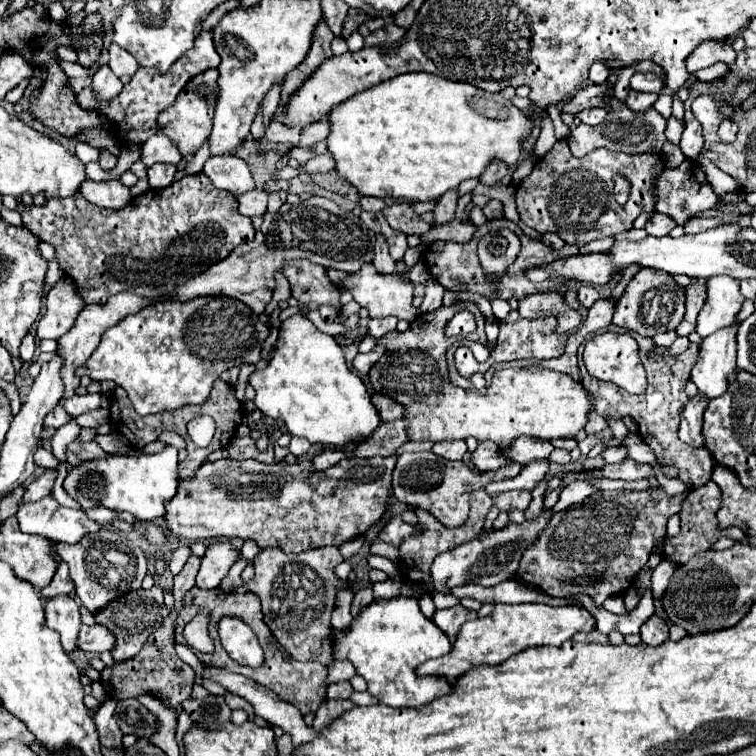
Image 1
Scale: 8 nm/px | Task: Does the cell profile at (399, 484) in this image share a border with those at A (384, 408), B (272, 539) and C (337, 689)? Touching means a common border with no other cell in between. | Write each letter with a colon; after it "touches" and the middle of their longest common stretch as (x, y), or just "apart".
A: apart
B: touches (392, 476)
C: apart

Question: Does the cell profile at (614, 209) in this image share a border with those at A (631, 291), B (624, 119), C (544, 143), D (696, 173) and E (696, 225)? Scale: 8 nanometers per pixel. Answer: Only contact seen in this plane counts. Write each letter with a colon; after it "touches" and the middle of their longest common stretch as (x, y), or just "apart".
A: apart
B: touches (609, 150)
C: touches (547, 152)
D: touches (652, 188)
E: apart

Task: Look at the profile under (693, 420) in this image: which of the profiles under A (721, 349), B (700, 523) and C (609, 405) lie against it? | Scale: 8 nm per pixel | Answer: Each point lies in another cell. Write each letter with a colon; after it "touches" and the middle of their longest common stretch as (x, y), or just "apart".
A: touches (705, 395)
B: apart
C: touches (678, 429)

